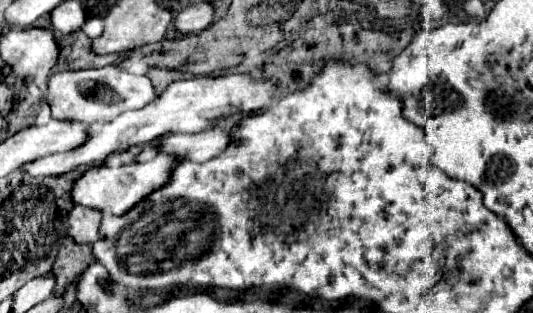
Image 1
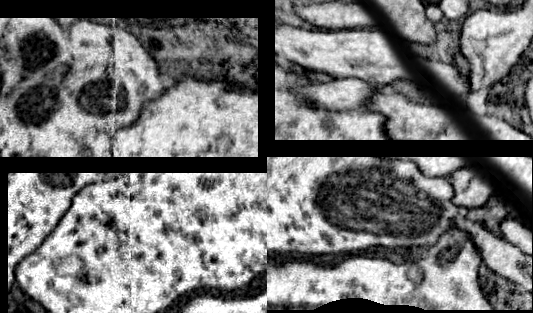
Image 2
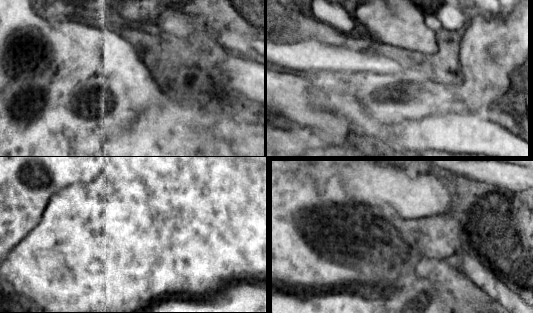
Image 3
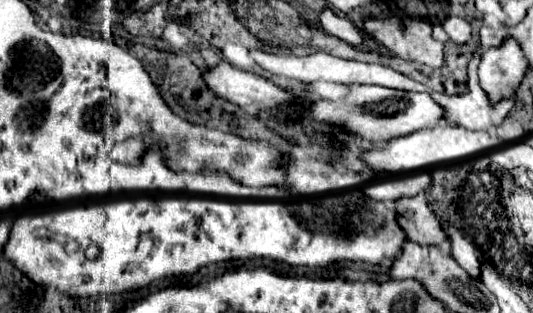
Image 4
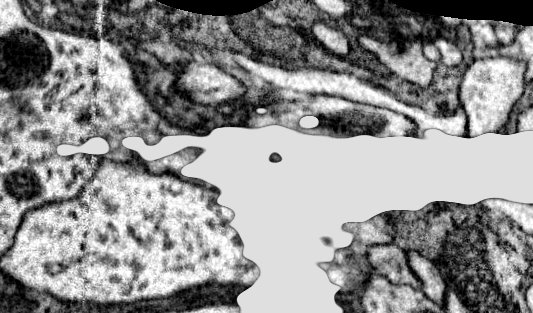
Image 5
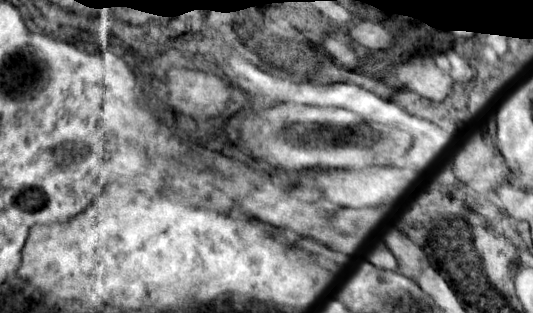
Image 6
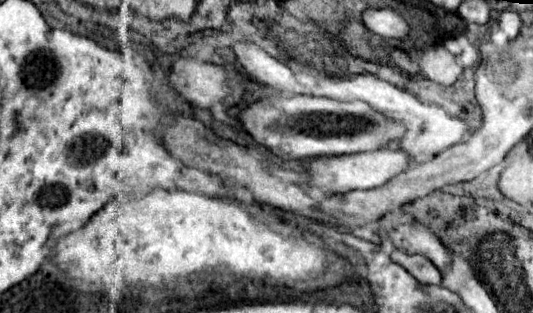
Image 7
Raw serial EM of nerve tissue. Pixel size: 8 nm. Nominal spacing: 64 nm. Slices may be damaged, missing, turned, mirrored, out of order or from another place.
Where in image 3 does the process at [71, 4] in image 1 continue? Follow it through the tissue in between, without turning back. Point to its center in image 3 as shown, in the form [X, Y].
[451, 17]

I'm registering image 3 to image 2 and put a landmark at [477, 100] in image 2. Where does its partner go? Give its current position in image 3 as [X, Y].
[480, 107]

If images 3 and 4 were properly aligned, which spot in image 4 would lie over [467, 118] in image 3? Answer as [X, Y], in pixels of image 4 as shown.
[476, 134]

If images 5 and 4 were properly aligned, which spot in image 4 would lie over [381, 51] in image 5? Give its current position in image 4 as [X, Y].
[390, 35]

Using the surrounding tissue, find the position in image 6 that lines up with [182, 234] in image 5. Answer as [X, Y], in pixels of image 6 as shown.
[196, 250]

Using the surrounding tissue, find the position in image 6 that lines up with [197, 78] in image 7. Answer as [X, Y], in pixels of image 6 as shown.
[179, 84]

